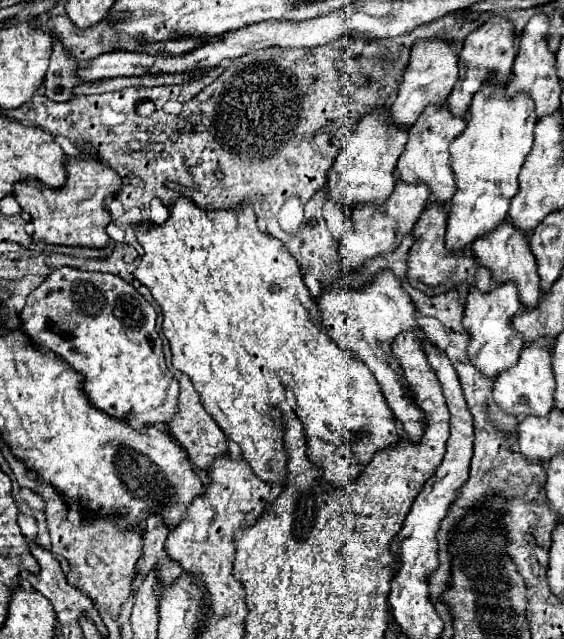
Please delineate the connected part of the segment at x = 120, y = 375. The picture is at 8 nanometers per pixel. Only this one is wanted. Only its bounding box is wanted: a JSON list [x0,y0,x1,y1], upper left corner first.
[22,268,178,430]

